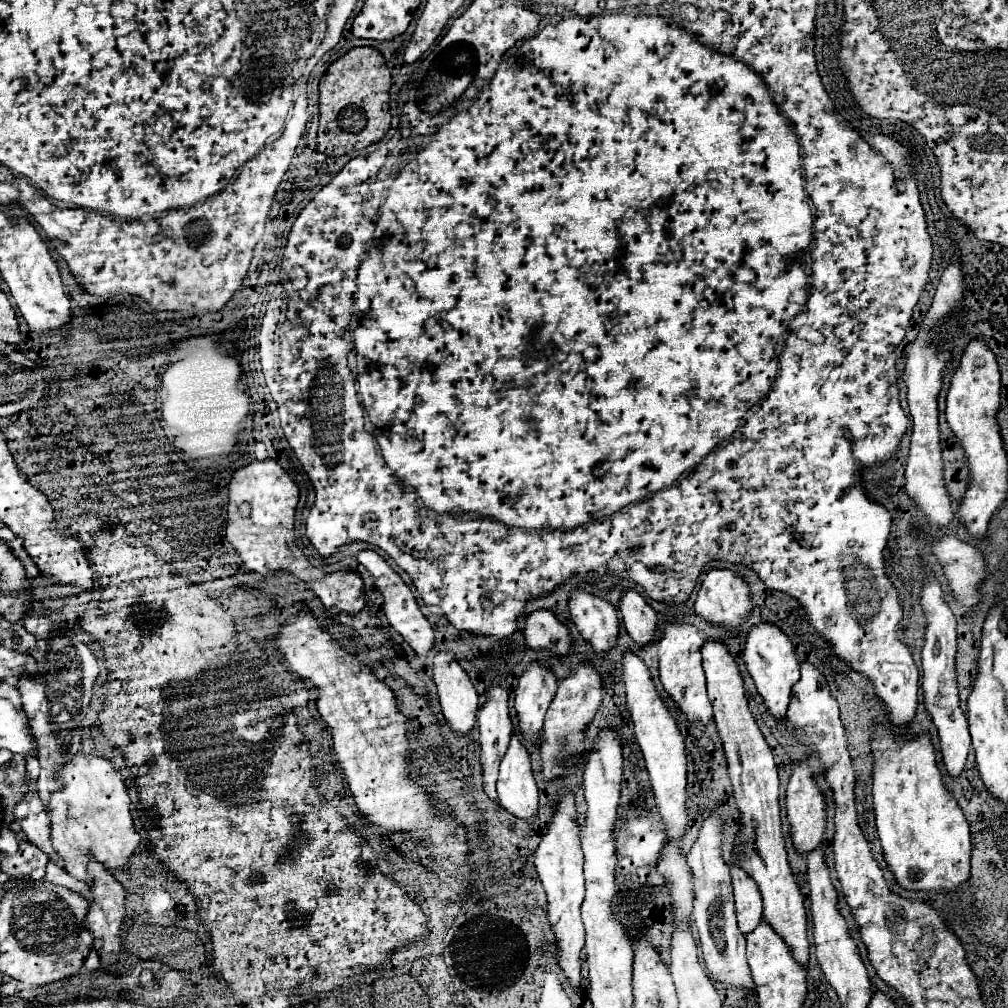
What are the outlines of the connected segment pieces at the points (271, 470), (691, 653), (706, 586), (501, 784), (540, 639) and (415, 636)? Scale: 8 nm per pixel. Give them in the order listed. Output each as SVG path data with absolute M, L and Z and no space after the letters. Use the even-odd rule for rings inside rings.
M250 461L234 471L228 483L228 525L226 539L238 551L246 569L268 575L276 569L300 567L300 555L296 557L294 543L294 509L298 503L298 485L290 475L274 461ZM250 503L250 517L244 519L238 513L238 505Z
M672 621L666 623L658 645L658 661L660 661L660 681L664 689L672 695L672 699L678 703L678 707L686 713L690 721L702 721L708 723L712 719L712 705L706 695L706 679L702 669L702 657L700 647L706 641L704 633L700 633L698 627L684 621Z
M710 569L700 585L694 609L706 621L740 627L752 611L746 579L730 569Z
M512 733L508 751L500 761L500 773L496 781L500 805L520 817L532 819L538 811L538 787L530 767L530 753Z
M550 609L532 611L526 617L524 637L528 647L532 649L546 647L556 655L566 655L570 651L570 641L572 641L568 629L554 617Z
M362 549L356 559L358 559L358 563L362 563L362 565L374 575L376 587L378 587L378 591L380 591L382 597L384 597L384 605L382 605L382 607L384 607L384 613L386 613L388 623L406 639L406 643L408 643L418 655L424 655L424 653L434 645L434 631L432 631L428 619L420 613L420 607L418 607L416 599L414 599L410 587L408 587L408 585L400 579L400 575L386 563L386 559L380 557L376 551Z

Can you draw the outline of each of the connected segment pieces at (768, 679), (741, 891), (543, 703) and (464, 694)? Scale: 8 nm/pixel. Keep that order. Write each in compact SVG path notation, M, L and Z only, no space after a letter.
M760 621L760 623L756 623L750 629L750 633L746 637L746 643L744 643L744 661L746 661L750 677L754 679L754 685L758 689L758 693L764 697L766 707L770 709L770 713L774 717L782 719L786 715L786 701L790 701L790 689L800 679L798 659L794 655L792 641L774 623Z
M738 865L730 867L734 899L736 899L736 913L738 913L738 927L746 935L754 931L756 923L762 921L762 895L756 887L754 879Z
M530 661L524 673L520 675L518 689L514 691L514 709L518 713L520 731L530 739L538 739L538 731L542 729L546 707L556 691L556 677L554 673L544 667L540 661Z
M436 651L432 673L446 721L458 735L472 731L476 725L478 693L470 675L456 661L454 653L448 651Z

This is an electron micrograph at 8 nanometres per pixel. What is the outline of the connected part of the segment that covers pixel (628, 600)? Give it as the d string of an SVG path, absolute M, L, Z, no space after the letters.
M624 589L618 611L624 619L624 627L628 635L638 643L646 645L654 639L654 629L656 629L656 611L644 601L644 597L636 589Z

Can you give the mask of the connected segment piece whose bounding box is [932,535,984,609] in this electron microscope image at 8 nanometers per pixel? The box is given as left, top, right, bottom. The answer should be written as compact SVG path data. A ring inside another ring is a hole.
M944 537L934 541L934 555L944 567L950 589L956 599L962 601L964 609L978 603L978 583L984 579L984 559L968 543L958 537Z

